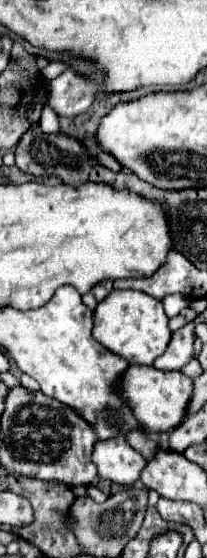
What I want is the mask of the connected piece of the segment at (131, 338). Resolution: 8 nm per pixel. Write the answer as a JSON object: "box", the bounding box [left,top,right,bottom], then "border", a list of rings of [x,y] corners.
{"box":[94,290,170,364],"border":[[[112,290],[94,310],[94,338],[130,364],[152,364],[170,342],[168,316],[162,302],[138,290]]]}

